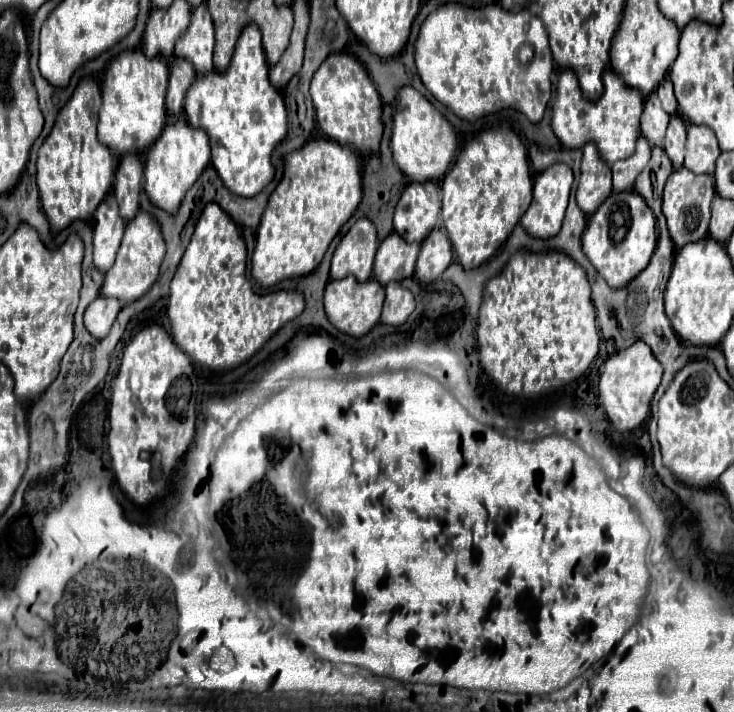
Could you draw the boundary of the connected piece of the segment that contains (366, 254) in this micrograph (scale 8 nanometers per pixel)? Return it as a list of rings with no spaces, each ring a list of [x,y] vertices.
[[[359,218],[341,238],[331,260],[331,278],[355,276],[369,280],[373,274],[373,260],[377,252],[377,230],[369,218]]]

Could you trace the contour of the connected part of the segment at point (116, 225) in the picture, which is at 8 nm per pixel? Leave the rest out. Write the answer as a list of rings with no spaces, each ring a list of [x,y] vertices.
[[[113,194],[105,196],[105,200],[95,210],[95,266],[101,272],[107,272],[115,262],[115,254],[121,246],[125,220],[119,216],[119,206]]]

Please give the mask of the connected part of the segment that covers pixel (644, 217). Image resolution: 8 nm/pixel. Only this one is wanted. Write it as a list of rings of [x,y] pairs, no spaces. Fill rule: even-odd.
[[[633,190],[611,192],[593,216],[589,216],[587,230],[583,232],[583,252],[611,288],[623,288],[641,270],[645,270],[655,244],[657,220],[647,202]]]

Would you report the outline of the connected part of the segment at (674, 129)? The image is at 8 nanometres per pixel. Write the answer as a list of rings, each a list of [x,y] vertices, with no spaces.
[[[677,114],[671,116],[671,120],[669,120],[663,148],[667,150],[673,166],[679,168],[683,164],[683,156],[685,156],[685,122]]]

